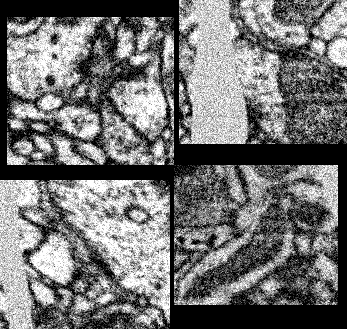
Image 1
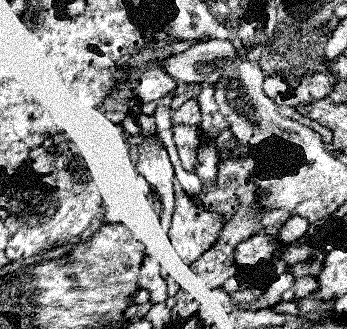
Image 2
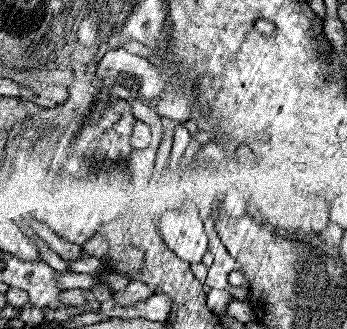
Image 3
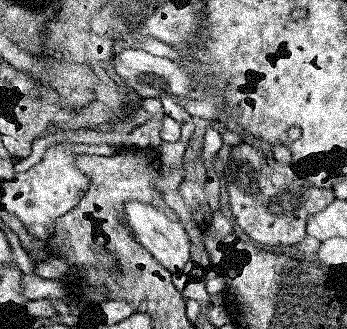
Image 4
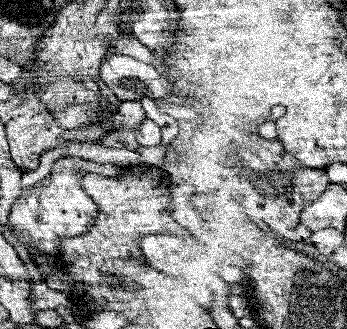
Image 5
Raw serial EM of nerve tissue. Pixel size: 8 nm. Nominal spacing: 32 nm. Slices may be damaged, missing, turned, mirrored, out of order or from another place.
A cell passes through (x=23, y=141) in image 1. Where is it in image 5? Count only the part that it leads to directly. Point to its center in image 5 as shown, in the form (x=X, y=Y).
(x=48, y=319)

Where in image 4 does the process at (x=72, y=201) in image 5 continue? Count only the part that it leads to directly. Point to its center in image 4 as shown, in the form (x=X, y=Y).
(x=52, y=188)

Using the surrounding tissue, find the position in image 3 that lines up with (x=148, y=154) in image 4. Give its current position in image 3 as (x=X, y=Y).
(x=121, y=170)

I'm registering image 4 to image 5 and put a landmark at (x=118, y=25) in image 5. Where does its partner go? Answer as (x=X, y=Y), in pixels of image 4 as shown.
(x=126, y=19)

